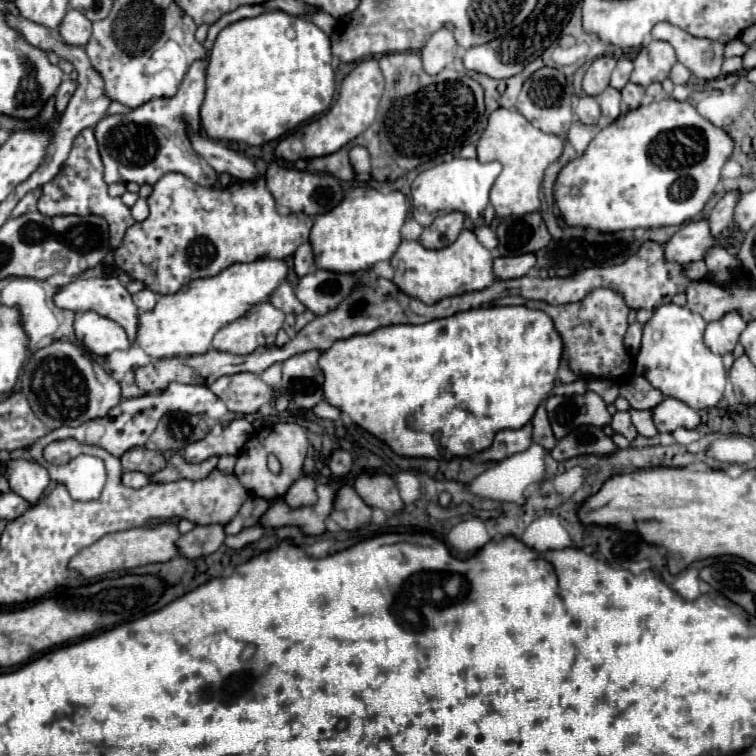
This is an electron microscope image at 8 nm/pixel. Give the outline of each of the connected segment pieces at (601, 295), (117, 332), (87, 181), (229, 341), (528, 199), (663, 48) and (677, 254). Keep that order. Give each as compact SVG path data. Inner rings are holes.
M596 288L586 294L584 300L572 302L572 304L562 304L562 306L552 306L542 300L528 300L522 296L504 296L500 300L490 302L490 306L508 306L508 304L524 304L530 310L542 310L546 312L554 328L564 344L564 360L568 360L570 370L576 376L584 378L602 378L602 380L626 380L630 378L632 370L632 358L624 348L624 334L628 328L628 312L630 308L626 306L624 298L610 290L610 288Z
M96 312L78 314L74 320L74 330L82 346L98 356L110 356L114 350L132 348L124 328Z
M94 128L82 130L72 146L72 152L56 178L42 186L42 196L38 200L38 210L48 216L60 216L60 214L96 214L102 216L110 224L110 242L108 246L114 250L120 246L124 232L128 226L134 224L134 218L130 216L130 208L122 204L120 198L112 198L108 194L108 184L104 182L104 166L98 154L98 144L94 136Z
M262 302L244 314L244 318L238 318L224 326L224 330L218 330L212 346L220 352L252 354L260 346L272 346L282 324L284 312L276 310L270 302Z
M498 108L490 114L488 126L478 140L478 160L492 162L498 160L504 168L490 190L490 204L496 210L496 216L520 216L540 210L540 186L544 172L554 164L564 150L564 140L554 134L546 134L534 128L522 114L516 110Z
M652 40L636 56L630 82L640 84L644 88L652 82L662 82L664 78L668 78L668 72L674 66L674 62L676 62L674 48L668 42Z
M706 220L690 222L682 226L666 244L664 244L664 256L668 262L696 262L704 258L704 252L712 248L716 240L712 238L712 232L708 228Z

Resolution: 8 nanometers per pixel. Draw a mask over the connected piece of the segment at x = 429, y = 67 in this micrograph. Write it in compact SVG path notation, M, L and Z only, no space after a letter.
M440 28L432 38L426 42L426 46L420 50L422 66L428 74L438 74L446 66L454 62L456 56L456 40L448 28Z

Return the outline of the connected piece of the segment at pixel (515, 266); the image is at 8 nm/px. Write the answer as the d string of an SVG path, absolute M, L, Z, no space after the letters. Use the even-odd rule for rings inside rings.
M532 252L520 256L498 256L494 260L494 274L502 280L526 276L536 264L536 256Z

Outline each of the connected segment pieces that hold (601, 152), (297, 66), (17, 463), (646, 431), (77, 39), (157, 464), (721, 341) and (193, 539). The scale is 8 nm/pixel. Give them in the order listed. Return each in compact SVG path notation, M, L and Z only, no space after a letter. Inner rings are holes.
M674 98L654 100L626 112L616 122L602 128L586 152L562 168L554 186L556 206L568 226L596 228L600 232L682 224L700 214L704 204L712 198L716 184L720 182L722 166L732 156L732 150L734 140L730 134L700 116L692 102ZM674 186L680 188L678 196L674 194Z
M282 10L244 18L224 28L214 40L206 68L206 98L200 108L202 128L212 140L234 140L262 146L326 112L334 96L334 70L330 38L308 18L290 16Z
M24 458L4 462L2 470L10 482L12 492L20 494L22 498L28 498L28 502L32 502L32 504L38 502L38 498L44 494L48 482L50 482L44 466L40 466L38 462L28 462Z
M630 408L630 416L632 416L632 424L636 426L638 434L642 434L642 436L656 436L658 434L650 410L632 410Z
M68 10L58 32L72 46L86 46L90 38L90 26L92 24L88 22L88 18L84 18L84 14L80 14L78 10Z
M132 448L122 456L124 470L140 470L146 474L156 474L166 466L162 452L152 452L146 448Z
M726 314L716 322L708 322L704 332L704 344L718 356L724 356L734 350L738 344L740 332L746 328L746 322L740 314Z
M208 524L208 526L196 526L192 532L184 534L176 546L186 558L198 558L216 552L226 538L222 524Z

